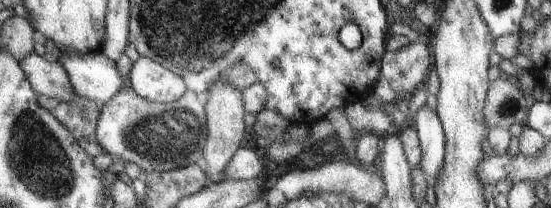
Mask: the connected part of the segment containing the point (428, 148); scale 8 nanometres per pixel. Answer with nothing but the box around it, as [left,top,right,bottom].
[414,105,446,186]

